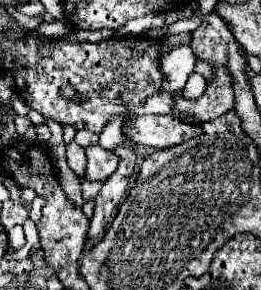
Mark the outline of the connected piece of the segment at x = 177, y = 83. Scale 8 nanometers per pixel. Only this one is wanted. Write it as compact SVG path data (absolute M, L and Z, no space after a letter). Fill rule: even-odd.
M177 46L171 52L163 54L159 60L159 70L163 74L163 82L159 92L181 92L189 74L195 68L195 56L189 46Z

